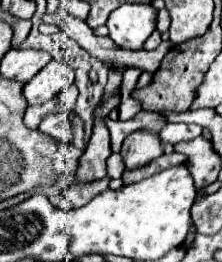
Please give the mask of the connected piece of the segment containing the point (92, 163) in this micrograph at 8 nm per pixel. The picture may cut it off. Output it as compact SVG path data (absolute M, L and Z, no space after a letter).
M120 93L110 97L108 101L100 101L100 109L96 109L96 121L92 127L92 137L90 143L80 157L80 169L76 169L76 181L96 181L106 177L106 159L112 153L110 151L110 133L106 129L104 119L112 109L116 109L120 103Z

